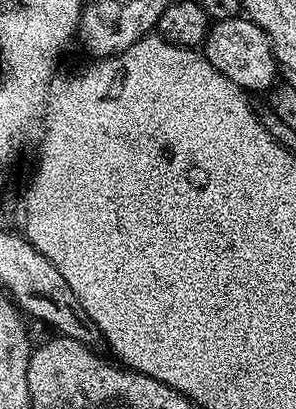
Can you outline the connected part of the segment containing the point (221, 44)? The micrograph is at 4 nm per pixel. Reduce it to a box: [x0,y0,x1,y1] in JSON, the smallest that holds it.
[201,16,277,92]

